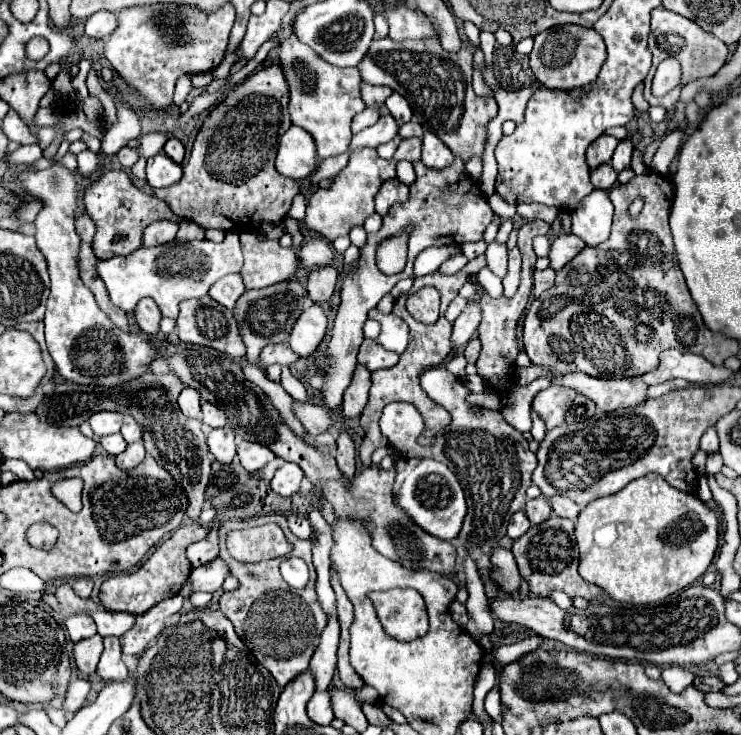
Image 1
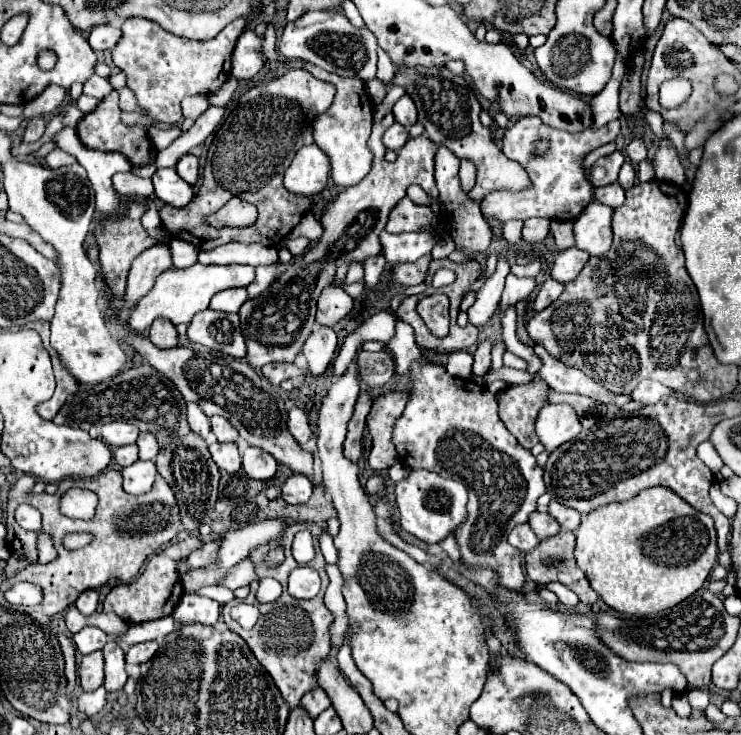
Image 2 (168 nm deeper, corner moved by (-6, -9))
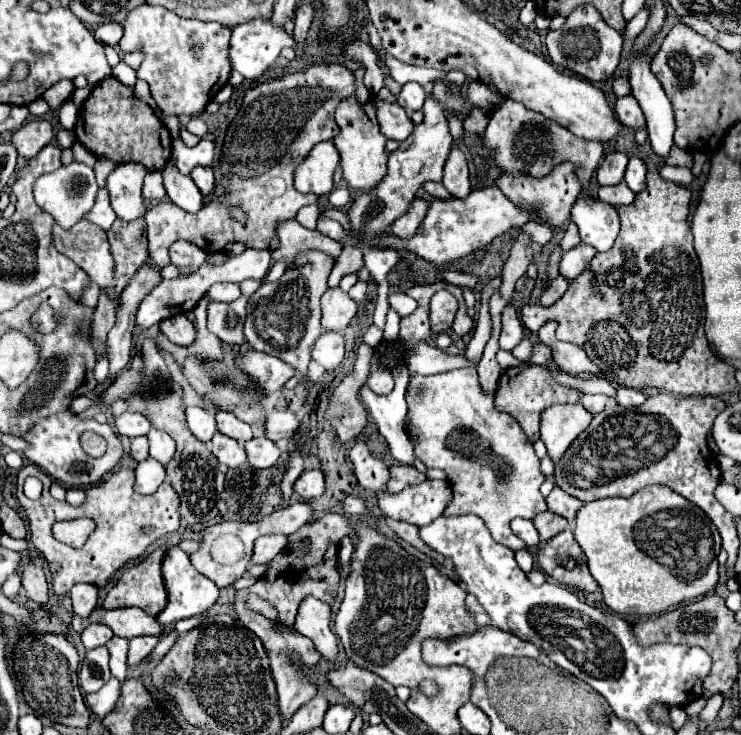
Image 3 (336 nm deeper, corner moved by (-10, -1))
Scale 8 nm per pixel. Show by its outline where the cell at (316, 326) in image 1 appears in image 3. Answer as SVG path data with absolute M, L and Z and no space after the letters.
M322 333L312 347L312 359L326 371L332 371L344 359L344 337L338 333Z

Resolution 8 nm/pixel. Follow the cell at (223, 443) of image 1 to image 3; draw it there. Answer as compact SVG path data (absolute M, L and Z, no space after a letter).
M216 433L210 441L210 451L212 455L226 467L230 469L236 469L236 467L242 467L246 463L246 451L244 447L238 445L238 441L222 435L222 433Z

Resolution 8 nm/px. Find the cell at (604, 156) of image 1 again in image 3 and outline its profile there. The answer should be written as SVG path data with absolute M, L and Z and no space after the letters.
M608 153L598 167L598 183L600 185L618 185L624 179L624 171L628 165L628 157L624 153Z

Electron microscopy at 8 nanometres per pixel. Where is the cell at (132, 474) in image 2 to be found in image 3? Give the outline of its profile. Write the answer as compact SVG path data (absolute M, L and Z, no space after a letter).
M148 457L146 461L138 463L138 467L136 467L136 485L134 485L134 489L142 495L154 495L164 479L166 479L164 465L154 461L152 457Z

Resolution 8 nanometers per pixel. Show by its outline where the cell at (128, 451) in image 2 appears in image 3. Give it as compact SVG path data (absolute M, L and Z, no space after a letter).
M134 437L132 439L132 457L136 461L144 461L148 457L148 437Z

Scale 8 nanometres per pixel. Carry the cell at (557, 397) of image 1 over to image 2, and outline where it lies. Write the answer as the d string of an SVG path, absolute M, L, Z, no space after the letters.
M544 405L536 419L536 435L544 443L546 451L552 453L566 441L572 441L582 431L578 415L572 405Z

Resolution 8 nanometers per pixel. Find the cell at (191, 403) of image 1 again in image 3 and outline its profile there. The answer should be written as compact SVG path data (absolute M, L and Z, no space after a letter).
M198 405L186 407L186 423L188 423L188 429L192 431L192 435L196 439L200 439L202 443L208 443L214 437L214 433L216 433L214 413L204 411Z

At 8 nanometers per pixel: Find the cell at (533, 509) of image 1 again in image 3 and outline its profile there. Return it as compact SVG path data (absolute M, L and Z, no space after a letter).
M544 511L540 515L536 515L534 519L534 525L538 529L538 535L540 535L540 543L546 543L548 539L552 539L556 533L562 533L566 527L568 527L568 521L564 517L558 517L550 511Z

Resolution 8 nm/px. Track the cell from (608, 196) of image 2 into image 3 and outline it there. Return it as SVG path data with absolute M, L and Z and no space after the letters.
M622 181L620 185L614 185L614 187L600 187L598 191L598 197L604 201L604 203L610 203L612 207L624 207L624 205L630 205L636 197L634 191L630 191L630 187Z

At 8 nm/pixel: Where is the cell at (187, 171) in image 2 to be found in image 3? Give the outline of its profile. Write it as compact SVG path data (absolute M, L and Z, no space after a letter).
M196 167L190 177L196 181L196 187L204 197L208 197L214 191L214 173L210 167Z

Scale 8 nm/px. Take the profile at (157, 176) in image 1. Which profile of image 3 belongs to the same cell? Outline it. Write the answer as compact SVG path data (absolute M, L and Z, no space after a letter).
M166 165L162 175L164 175L164 187L168 193L168 199L172 203L176 203L180 209L184 209L188 213L196 213L198 209L202 209L204 197L190 177L182 175L172 165Z

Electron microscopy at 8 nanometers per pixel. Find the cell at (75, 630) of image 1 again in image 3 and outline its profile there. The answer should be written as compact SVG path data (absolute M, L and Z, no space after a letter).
M90 623L84 631L82 631L82 643L86 649L96 649L100 645L106 645L112 639L112 629L108 629L102 623Z

